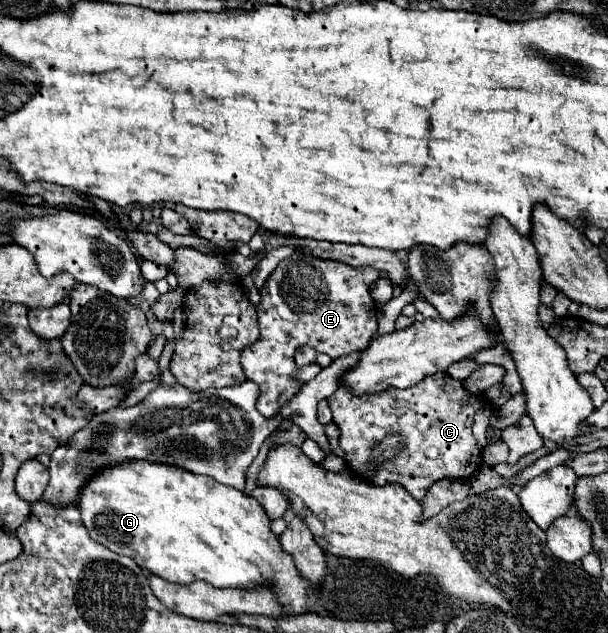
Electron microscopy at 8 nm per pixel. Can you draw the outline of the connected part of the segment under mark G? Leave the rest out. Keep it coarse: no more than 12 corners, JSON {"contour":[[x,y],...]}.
{"contour":[[167,463],[91,475],[89,537],[173,583],[333,609],[263,507]]}

